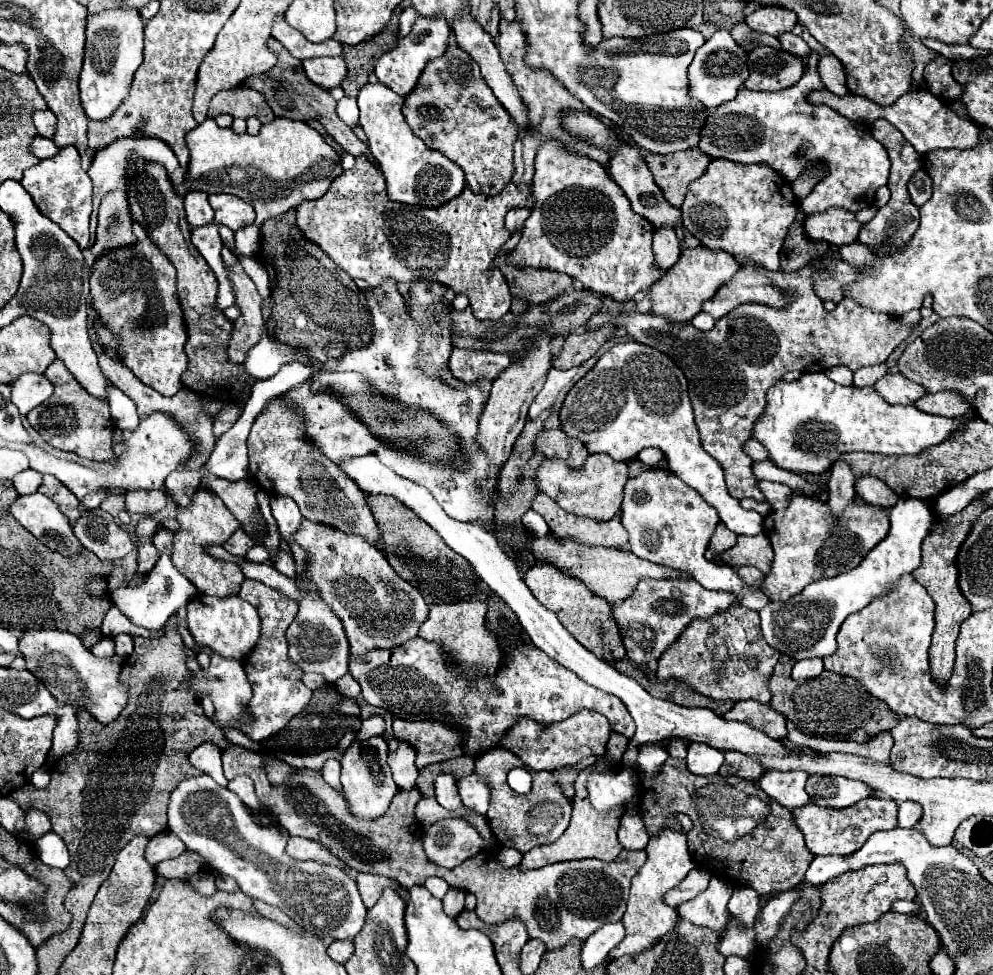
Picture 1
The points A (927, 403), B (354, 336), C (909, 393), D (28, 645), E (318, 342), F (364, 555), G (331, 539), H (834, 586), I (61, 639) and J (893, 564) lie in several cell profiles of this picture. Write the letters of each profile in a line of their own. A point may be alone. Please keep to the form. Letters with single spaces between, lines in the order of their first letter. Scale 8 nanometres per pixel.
A
B E
C
D I
F G
H J

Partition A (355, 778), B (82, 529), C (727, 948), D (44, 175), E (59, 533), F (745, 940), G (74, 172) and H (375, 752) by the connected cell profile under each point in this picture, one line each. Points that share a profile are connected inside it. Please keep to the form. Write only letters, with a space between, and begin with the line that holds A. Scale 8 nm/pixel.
A H
B
C F
D G
E

